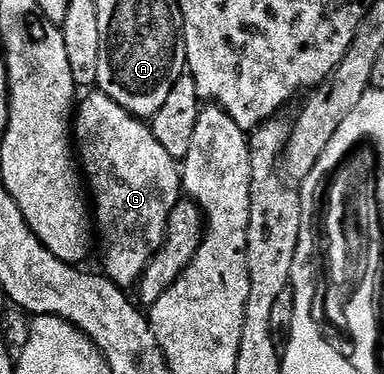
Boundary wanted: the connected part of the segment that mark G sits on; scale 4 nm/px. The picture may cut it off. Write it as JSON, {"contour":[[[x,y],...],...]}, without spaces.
{"contour":[[[99,92],[85,94],[88,95],[85,98],[83,95],[74,118],[74,146],[86,179],[86,190],[94,207],[98,250],[104,253],[102,272],[118,287],[135,287],[146,264],[150,264],[156,249],[164,243],[170,212],[174,212],[174,204],[178,204],[182,197],[182,170],[177,159],[172,158],[170,152],[166,152],[166,148],[162,148],[160,141],[152,135],[152,127],[147,121],[137,118],[110,100],[110,96]]]}

